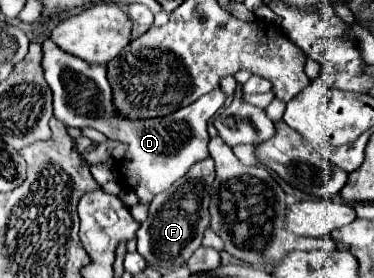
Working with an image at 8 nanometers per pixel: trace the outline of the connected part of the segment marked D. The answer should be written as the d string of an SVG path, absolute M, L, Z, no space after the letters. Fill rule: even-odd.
M45 39L43 43L45 57L45 81L53 91L53 109L55 117L63 121L67 127L93 127L107 135L111 141L121 141L127 149L117 165L119 179L125 187L133 189L139 197L139 203L151 203L151 199L169 189L179 177L183 177L191 165L209 157L209 133L207 121L217 113L217 109L225 103L225 95L221 89L207 93L197 99L193 105L179 109L165 117L153 119L125 119L117 113L113 105L111 85L105 77L103 65L85 65L85 61L77 61L77 57L69 57L69 53L61 53L53 41Z

